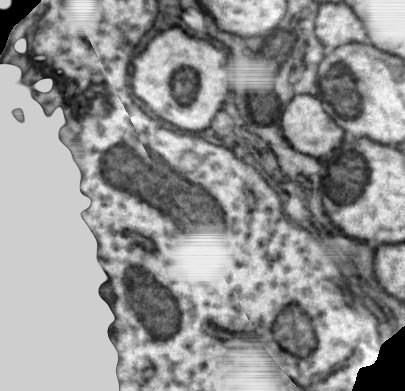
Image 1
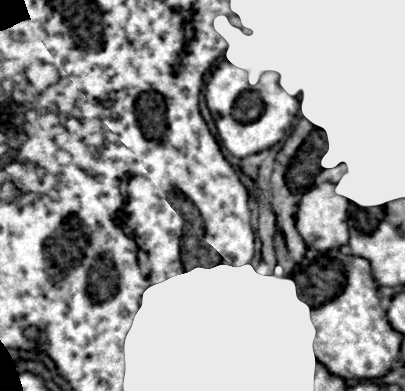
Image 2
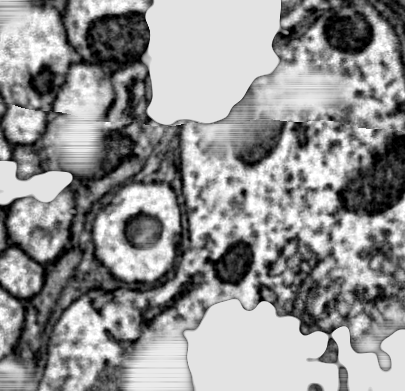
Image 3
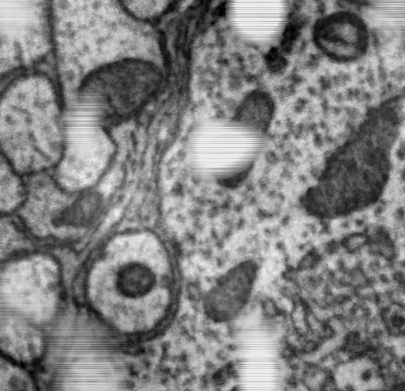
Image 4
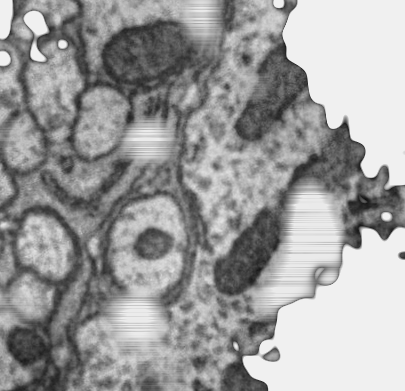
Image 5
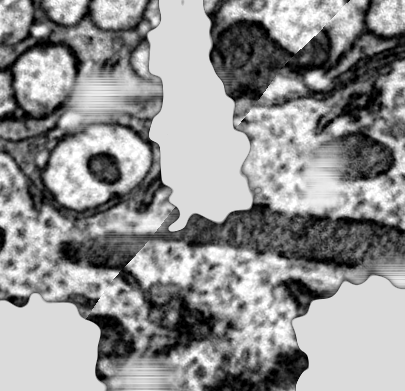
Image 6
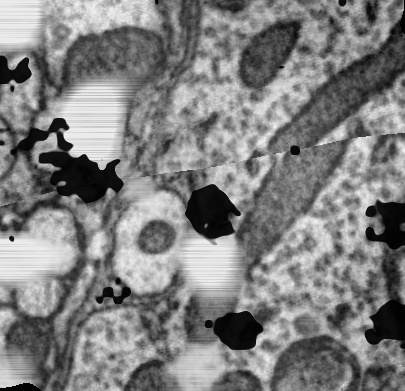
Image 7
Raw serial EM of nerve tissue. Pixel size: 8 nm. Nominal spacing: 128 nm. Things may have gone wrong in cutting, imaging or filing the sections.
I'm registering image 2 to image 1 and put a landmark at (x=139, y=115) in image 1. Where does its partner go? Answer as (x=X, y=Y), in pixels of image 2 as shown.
(x=192, y=110)

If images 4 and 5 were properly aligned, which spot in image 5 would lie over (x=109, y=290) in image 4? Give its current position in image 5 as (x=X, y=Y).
(x=125, y=251)

